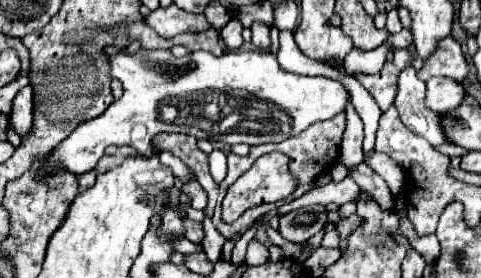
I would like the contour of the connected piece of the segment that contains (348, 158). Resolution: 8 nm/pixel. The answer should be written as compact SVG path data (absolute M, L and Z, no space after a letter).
M351 102L346 103L346 115L348 115L348 127L342 137L342 151L340 153L342 153L342 163L346 165L346 169L352 169L364 161L364 155L362 155L364 133L362 133L362 121L360 121L358 113L354 111Z

